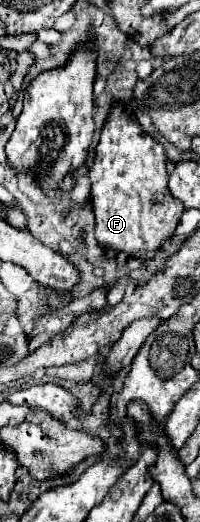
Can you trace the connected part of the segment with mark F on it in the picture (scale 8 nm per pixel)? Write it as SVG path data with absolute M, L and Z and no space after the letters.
M117 104L111 108L111 114L101 130L101 140L95 148L95 162L91 166L91 204L95 212L95 238L105 250L115 250L127 258L137 258L139 250L161 250L163 244L175 234L179 218L183 214L183 204L171 196L167 188L167 170L165 170L165 150L149 134L141 130L133 116L127 116L125 110Z

